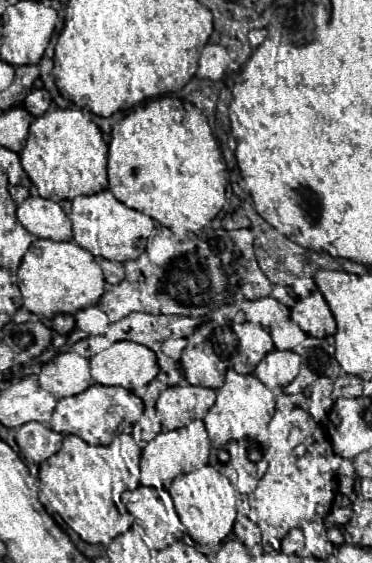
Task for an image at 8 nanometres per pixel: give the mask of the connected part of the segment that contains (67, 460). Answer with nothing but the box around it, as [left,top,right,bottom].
[39,432,139,546]

